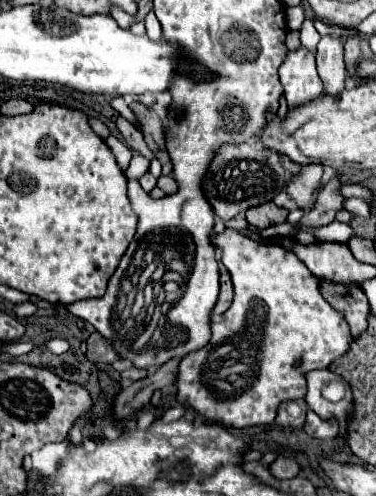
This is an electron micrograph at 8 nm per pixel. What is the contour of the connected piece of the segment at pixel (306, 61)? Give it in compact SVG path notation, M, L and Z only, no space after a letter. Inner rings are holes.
M303 46L287 54L285 62L279 68L279 78L289 110L303 106L323 94L323 84L315 68L315 54Z

